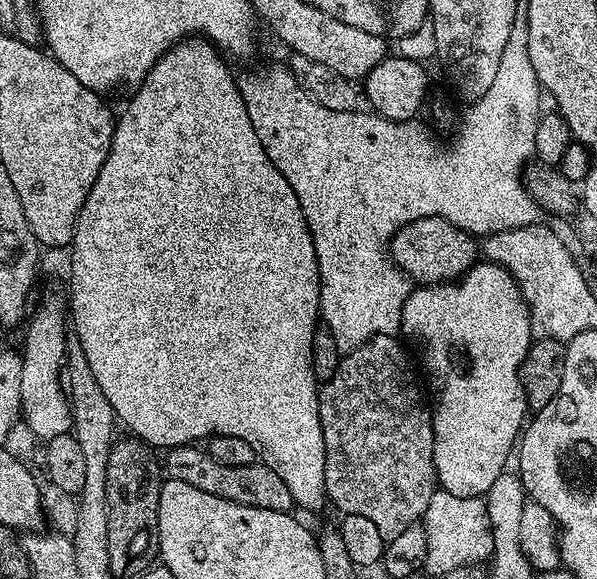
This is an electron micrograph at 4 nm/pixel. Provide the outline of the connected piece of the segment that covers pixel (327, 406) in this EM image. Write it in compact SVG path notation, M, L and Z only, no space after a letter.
M380 334L369 338L361 346L357 346L351 352L346 353L340 359L337 370L331 380L326 381L319 389L319 417L321 418L321 434L325 438L325 486L327 487L327 499L333 505L340 508L340 513L352 516L361 514L361 518L369 518L377 530L381 530L384 541L397 538L409 526L420 523L425 509L429 506L429 498L437 490L435 478L435 463L433 462L433 426L431 425L432 413L423 405L423 396L419 393L419 384L411 373L411 364L407 361L407 352L395 341L391 334Z

